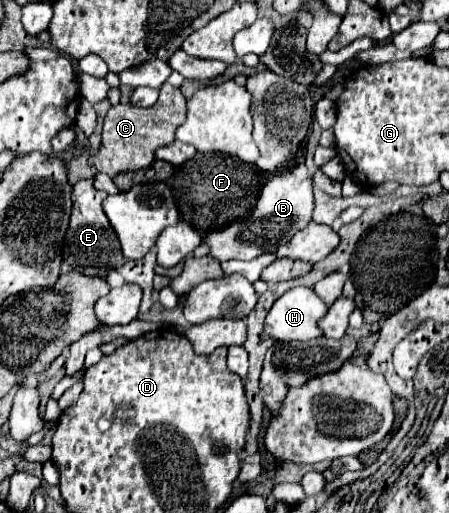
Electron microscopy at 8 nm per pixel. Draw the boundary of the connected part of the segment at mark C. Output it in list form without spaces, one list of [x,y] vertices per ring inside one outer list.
[[[168,82],[162,84],[158,104],[150,108],[134,108],[130,104],[118,104],[108,110],[104,118],[104,130],[102,130],[102,146],[100,150],[90,156],[90,164],[98,170],[114,178],[120,172],[126,170],[140,170],[154,162],[156,150],[160,146],[166,146],[174,142],[176,128],[186,118],[186,98],[182,92]]]

